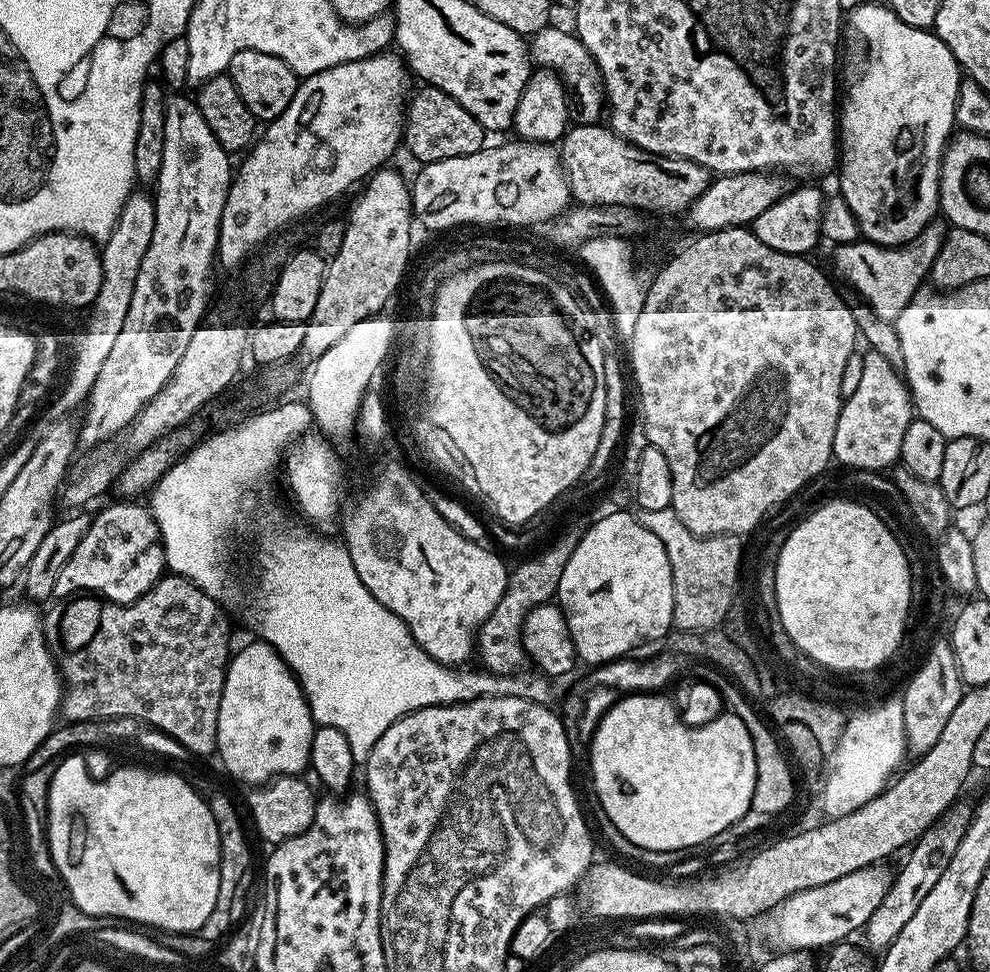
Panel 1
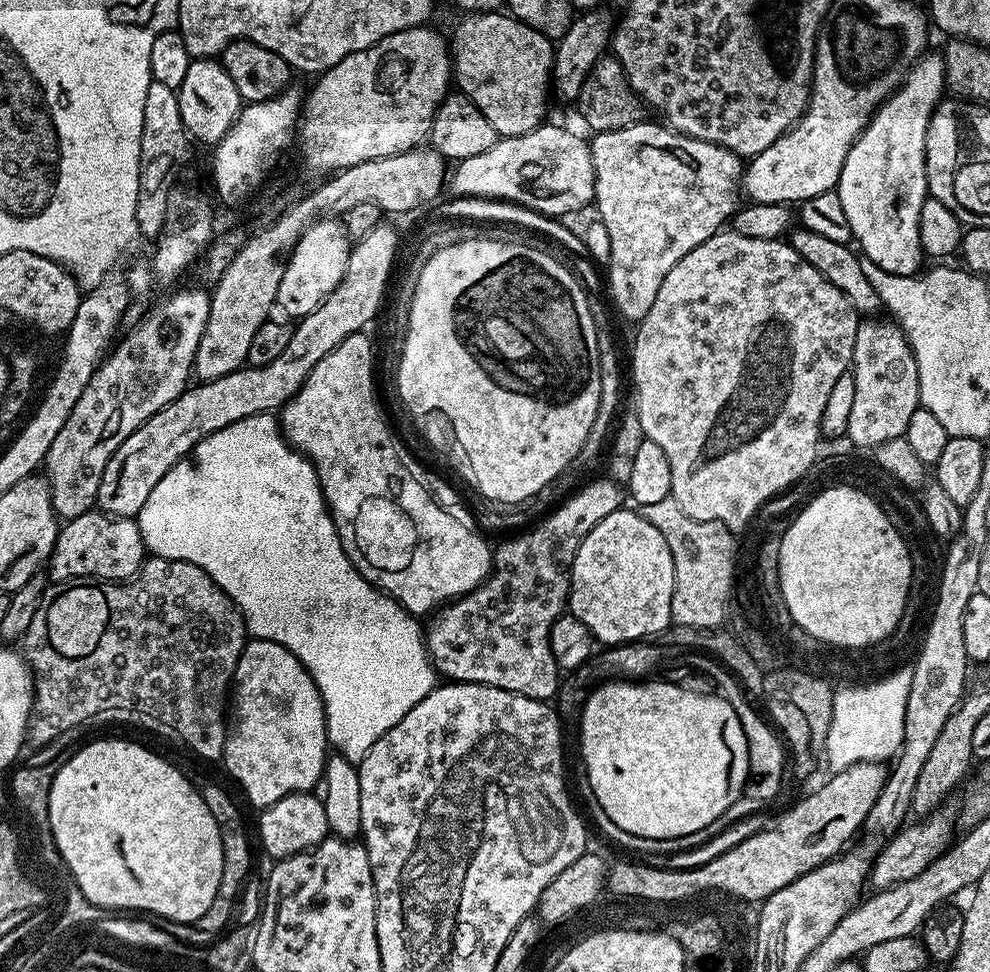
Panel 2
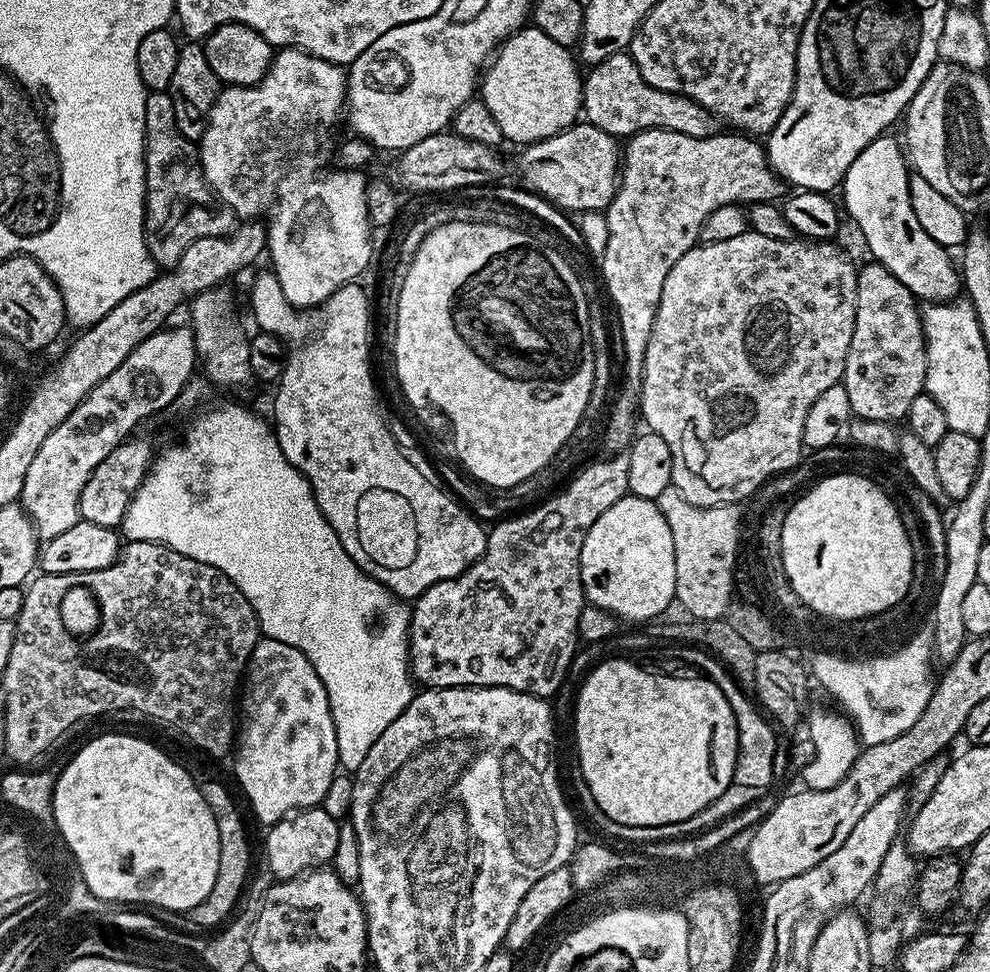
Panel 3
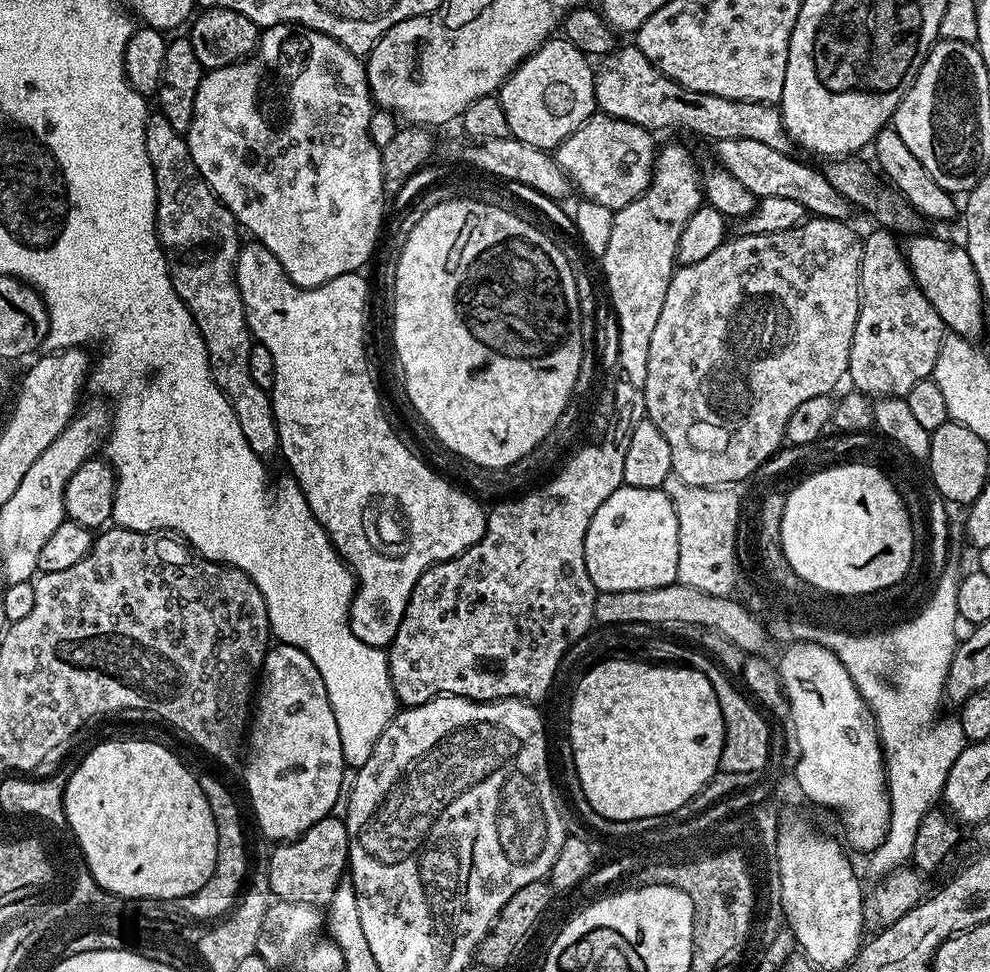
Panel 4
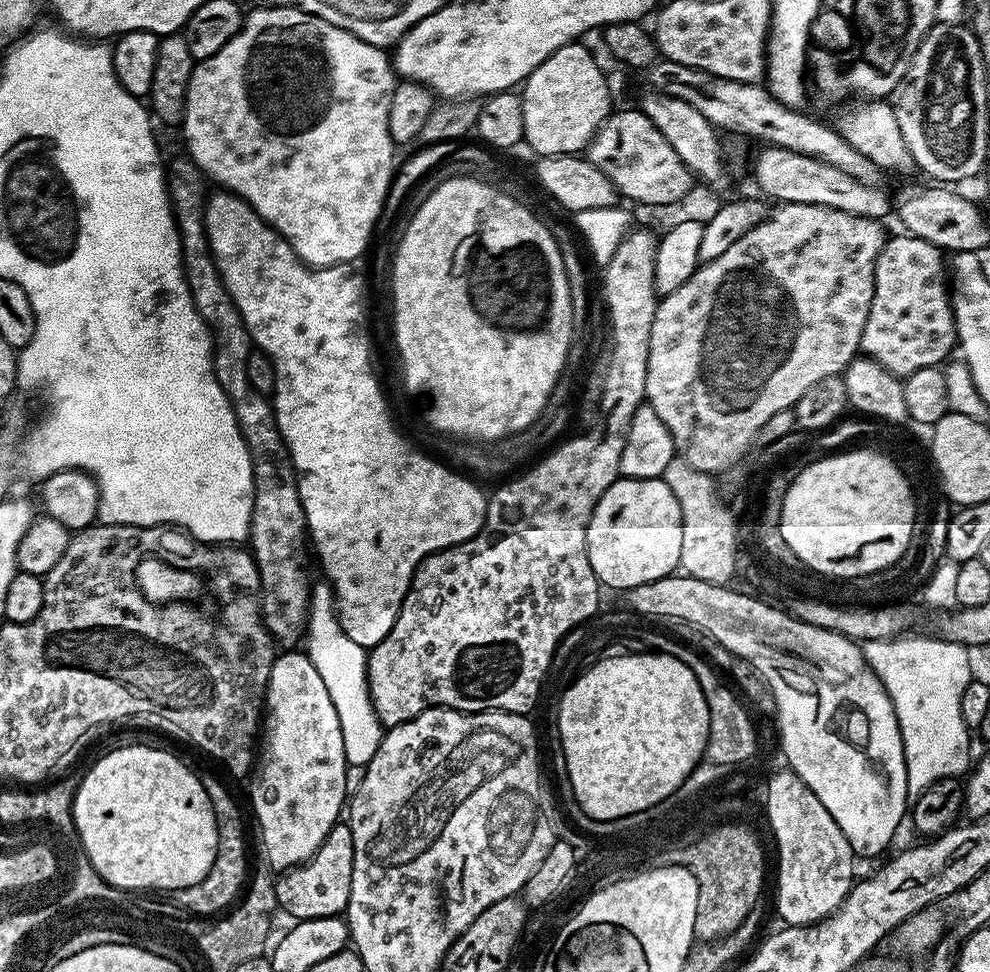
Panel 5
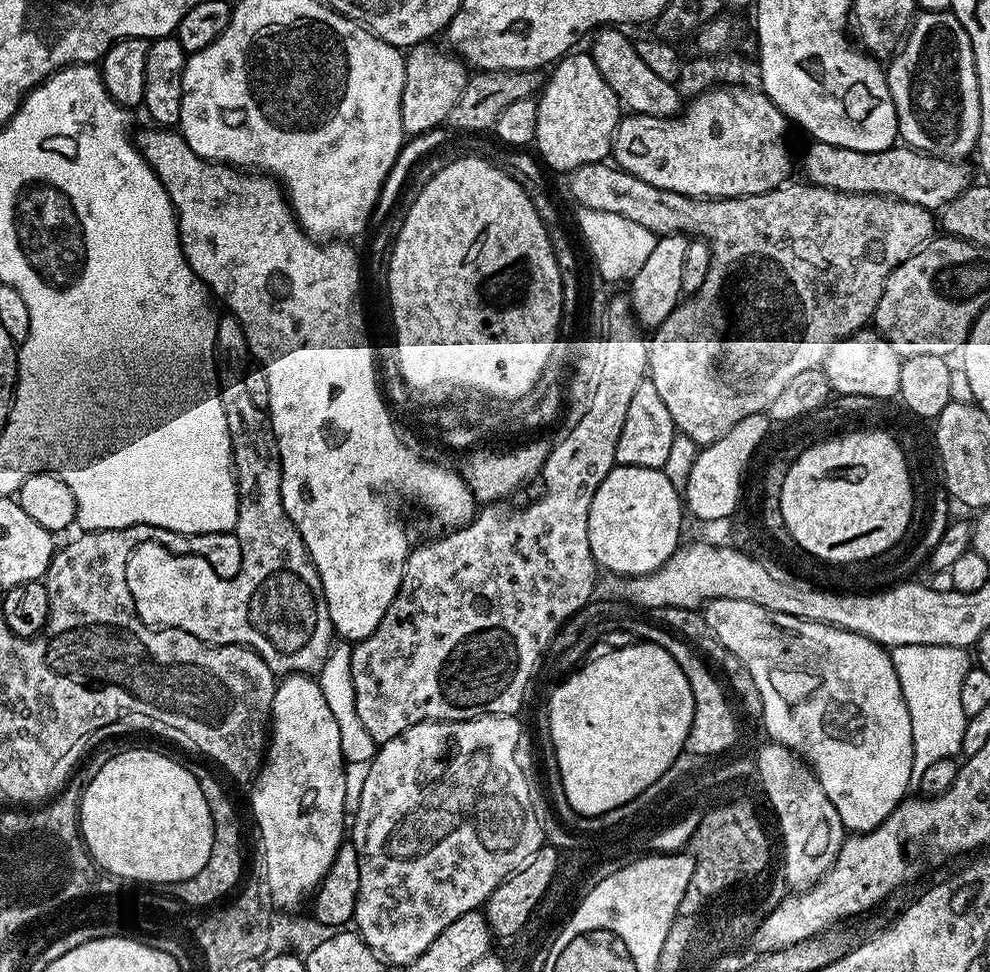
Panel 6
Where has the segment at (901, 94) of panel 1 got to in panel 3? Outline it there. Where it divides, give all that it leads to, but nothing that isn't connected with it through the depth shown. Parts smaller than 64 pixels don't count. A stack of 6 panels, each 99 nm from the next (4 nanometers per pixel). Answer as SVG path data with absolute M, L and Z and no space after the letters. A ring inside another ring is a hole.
M885 134L877 138L874 142L870 142L870 146L866 146L866 150L862 150L862 154L858 154L858 158L854 158L854 162L850 162L850 170L846 170L842 183L842 191L844 190L844 204L842 200L842 208L854 223L860 227L860 232L864 235L864 244L872 251L871 259L875 263L886 266L886 270L890 270L890 274L894 274L894 278L898 278L898 282L902 282L902 286L906 286L906 290L910 290L917 301L920 302L951 302L961 295L962 292L962 272L958 267L957 261L954 259L953 253L947 248L943 248L938 242L934 242L934 238L930 238L930 234L926 234L926 230L922 230L922 222L918 222L918 218L914 214L914 206L910 202L910 186L908 185L908 177L910 175L910 164L906 159L905 149L902 147L901 141L892 137L892 134Z

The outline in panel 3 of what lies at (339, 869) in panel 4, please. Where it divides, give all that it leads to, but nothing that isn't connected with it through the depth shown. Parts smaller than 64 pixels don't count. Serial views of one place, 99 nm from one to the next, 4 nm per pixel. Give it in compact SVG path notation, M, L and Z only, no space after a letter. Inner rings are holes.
M323 806L305 808L267 829L268 837L264 840L264 856L268 859L268 868L276 880L292 880L296 876L331 865L338 847L338 834L341 821L330 818Z

